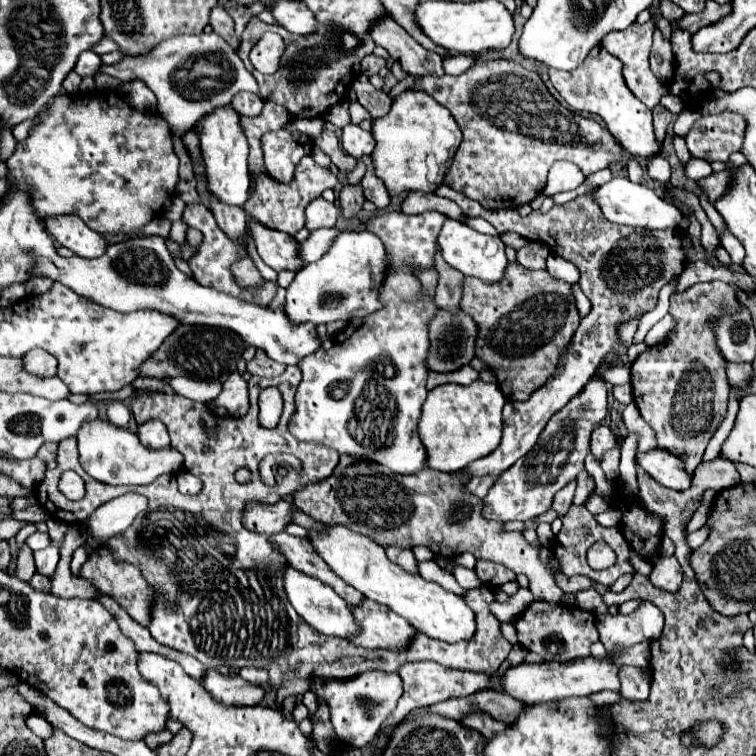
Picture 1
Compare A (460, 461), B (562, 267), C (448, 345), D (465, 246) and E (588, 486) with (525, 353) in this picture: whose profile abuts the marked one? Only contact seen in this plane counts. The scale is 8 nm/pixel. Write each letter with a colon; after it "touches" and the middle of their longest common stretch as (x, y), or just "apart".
A: touches (501, 391)
B: touches (554, 277)
C: touches (476, 329)
D: touches (487, 282)
E: apart

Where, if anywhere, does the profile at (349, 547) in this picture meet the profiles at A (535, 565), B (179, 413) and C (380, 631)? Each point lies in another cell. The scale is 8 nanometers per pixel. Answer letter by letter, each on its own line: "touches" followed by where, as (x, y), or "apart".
A: touches (358, 533)
B: touches (462, 639)
C: touches (393, 611)

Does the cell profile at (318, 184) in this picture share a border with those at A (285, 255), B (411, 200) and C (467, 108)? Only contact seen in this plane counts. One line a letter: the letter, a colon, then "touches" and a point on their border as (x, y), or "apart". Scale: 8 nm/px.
A: touches (269, 227)
B: apart
C: apart

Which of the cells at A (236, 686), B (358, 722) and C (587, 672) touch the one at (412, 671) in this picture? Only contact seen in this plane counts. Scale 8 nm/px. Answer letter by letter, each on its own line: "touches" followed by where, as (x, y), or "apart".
A: apart
B: touches (397, 700)
C: touches (488, 681)

